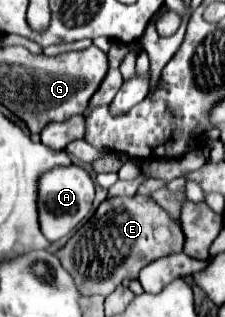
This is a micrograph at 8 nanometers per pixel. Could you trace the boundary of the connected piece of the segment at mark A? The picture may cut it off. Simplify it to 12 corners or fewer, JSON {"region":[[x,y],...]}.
{"region":[[80,166],[40,180],[40,228],[50,242],[90,212],[94,182]]}

